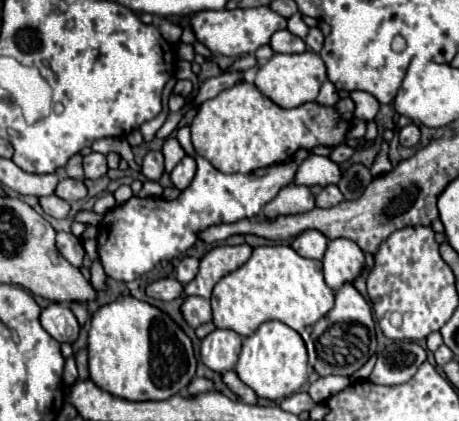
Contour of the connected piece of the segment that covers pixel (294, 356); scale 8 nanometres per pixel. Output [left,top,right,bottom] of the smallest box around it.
[236,320,310,400]

